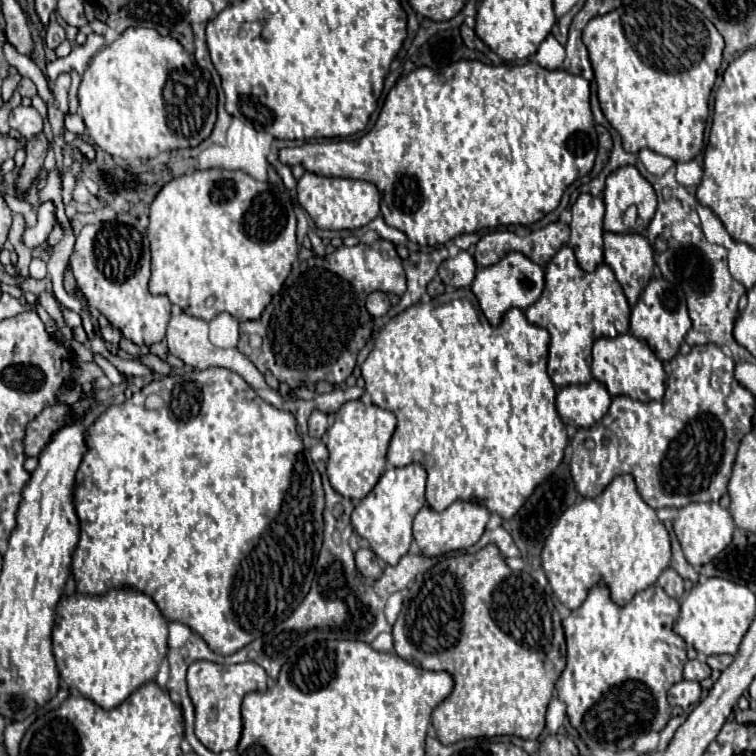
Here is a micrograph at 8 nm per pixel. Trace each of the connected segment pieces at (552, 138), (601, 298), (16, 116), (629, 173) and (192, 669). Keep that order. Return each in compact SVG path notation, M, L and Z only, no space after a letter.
M460 61L454 65L446 65L438 71L418 67L410 75L402 77L390 89L390 95L386 97L386 103L382 107L376 125L364 137L360 137L356 141L344 139L327 141L327 143L305 143L299 147L284 147L278 151L278 159L288 167L298 163L306 171L324 177L354 177L354 179L364 179L364 181L374 183L382 195L382 215L388 225L404 231L408 235L408 239L418 245L440 245L440 243L454 239L456 235L474 233L474 231L480 231L486 227L532 225L532 223L540 221L546 213L550 213L558 207L564 189L576 177L584 177L592 169L596 149L598 149L598 141L596 141L594 117L592 109L590 109L590 83L584 77L578 77L578 75L572 75L572 73L566 73L560 69L548 71L548 69L542 69L534 61L515 67L487 65L482 61Z
M568 245L550 259L546 267L546 287L540 299L526 309L526 317L530 323L550 331L548 375L558 387L588 383L592 379L592 343L598 337L616 337L630 329L630 305L612 269L602 263L596 271L584 273Z
M20 105L10 113L10 127L18 129L26 139L30 139L42 131L42 117L34 107Z
M626 165L608 175L604 187L604 205L604 231L622 233L622 215L630 205L638 205L638 215L642 217L644 225L650 223L656 213L656 193L634 165Z
M196 661L188 667L188 693L196 707L196 737L214 753L234 751L242 737L242 699L252 691L266 691L266 671L248 661L240 665L218 665L212 661Z

